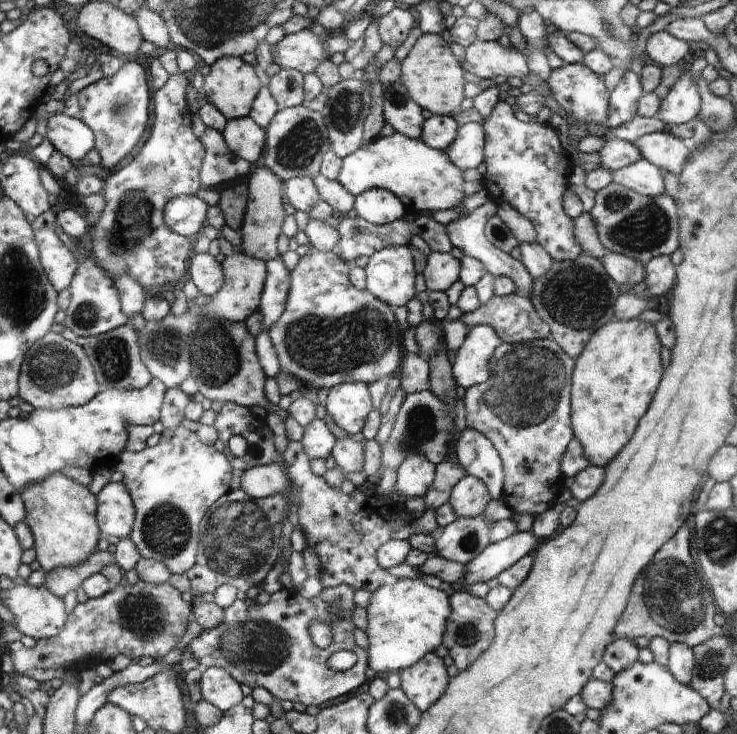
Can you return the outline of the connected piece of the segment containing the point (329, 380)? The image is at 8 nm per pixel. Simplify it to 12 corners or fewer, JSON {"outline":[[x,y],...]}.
{"outline":[[310,248],[268,330],[318,390],[403,364],[392,308]]}

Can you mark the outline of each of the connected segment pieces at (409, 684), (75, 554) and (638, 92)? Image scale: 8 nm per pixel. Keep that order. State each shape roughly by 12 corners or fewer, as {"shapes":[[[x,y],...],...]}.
{"shapes":[[[436,654],[399,672],[401,689],[423,712],[447,690]],[[52,474],[21,491],[38,560],[78,566],[104,537],[99,495]],[[625,72],[611,94],[611,129],[634,120],[640,77]]]}

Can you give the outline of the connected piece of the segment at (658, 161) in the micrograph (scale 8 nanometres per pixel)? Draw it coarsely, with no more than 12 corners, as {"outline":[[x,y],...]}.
{"outline":[[664,132],[634,142],[654,166],[679,176],[692,156],[690,142]]}

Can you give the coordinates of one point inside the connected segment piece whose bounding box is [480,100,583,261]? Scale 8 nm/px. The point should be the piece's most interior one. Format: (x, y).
(525, 160)

